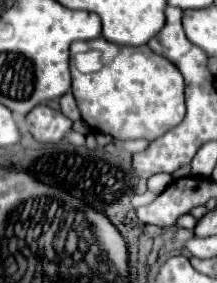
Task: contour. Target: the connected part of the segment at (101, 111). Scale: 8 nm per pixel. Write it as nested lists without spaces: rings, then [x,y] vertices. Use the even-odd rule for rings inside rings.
[[[103,38],[87,40],[87,42],[73,42],[71,54],[87,52],[87,50],[99,50],[103,52],[103,68],[93,74],[81,74],[75,68],[75,62],[71,60],[71,76],[73,76],[73,96],[77,100],[77,108],[81,112],[81,118],[89,124],[91,130],[103,132],[113,136],[115,140],[155,140],[175,128],[183,116],[185,116],[185,100],[183,100],[183,76],[175,68],[173,62],[167,58],[155,54],[149,46],[117,46],[113,42],[107,42]]]

